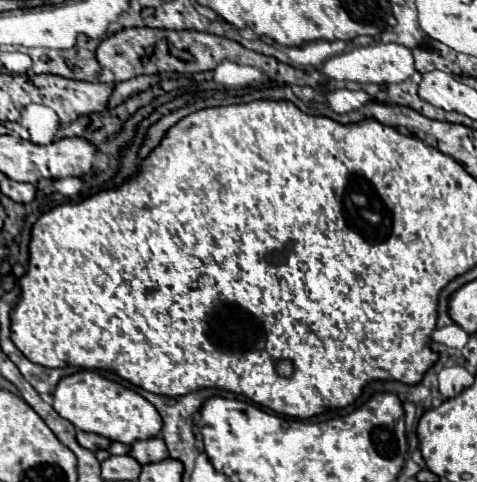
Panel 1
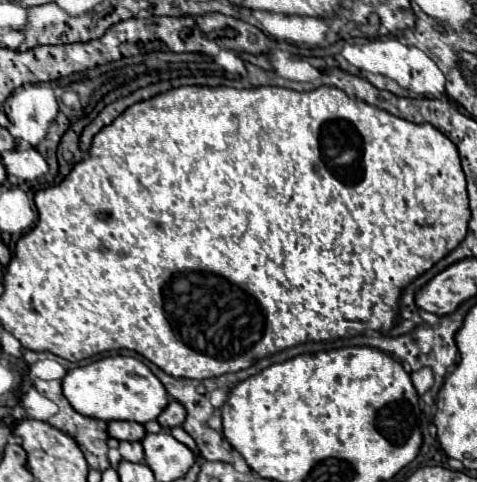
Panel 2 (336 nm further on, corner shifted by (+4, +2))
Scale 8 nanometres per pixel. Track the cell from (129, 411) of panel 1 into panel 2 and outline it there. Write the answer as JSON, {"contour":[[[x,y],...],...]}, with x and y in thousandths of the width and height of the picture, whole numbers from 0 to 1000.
{"contour":[[[222,739],[180,759],[164,759],[138,772],[130,788],[134,822],[151,838],[151,846],[176,863],[210,867],[210,871],[285,871],[306,880],[344,851],[352,838],[352,813],[340,793],[319,776],[319,768],[281,739]]]}

